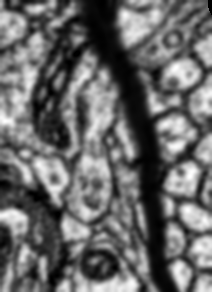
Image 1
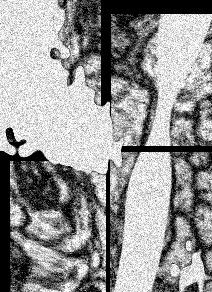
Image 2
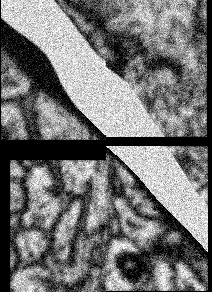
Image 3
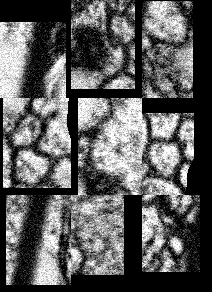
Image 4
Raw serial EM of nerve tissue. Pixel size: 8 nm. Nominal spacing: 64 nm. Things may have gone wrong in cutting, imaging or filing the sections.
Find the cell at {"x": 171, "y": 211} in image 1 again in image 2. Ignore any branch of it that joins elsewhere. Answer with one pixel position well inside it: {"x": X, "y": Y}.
{"x": 210, "y": 188}

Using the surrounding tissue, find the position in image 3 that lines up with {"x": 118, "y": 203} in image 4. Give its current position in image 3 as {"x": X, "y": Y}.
{"x": 199, "y": 105}

